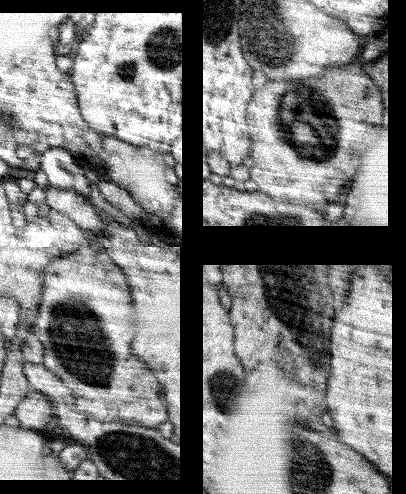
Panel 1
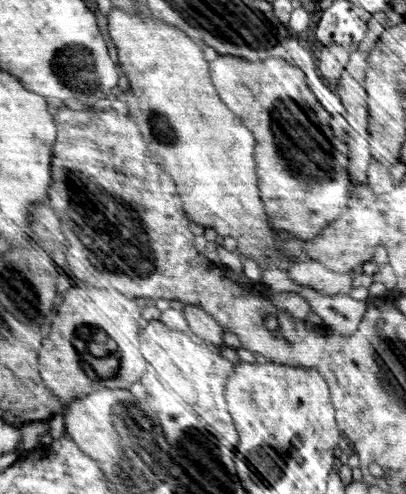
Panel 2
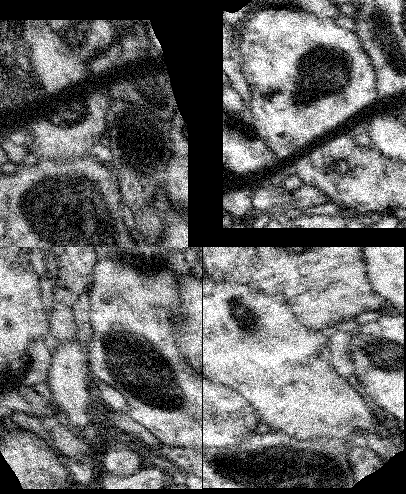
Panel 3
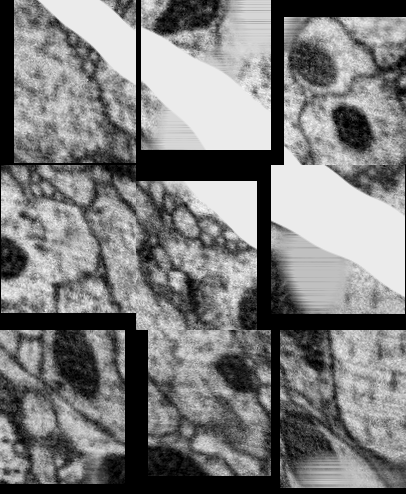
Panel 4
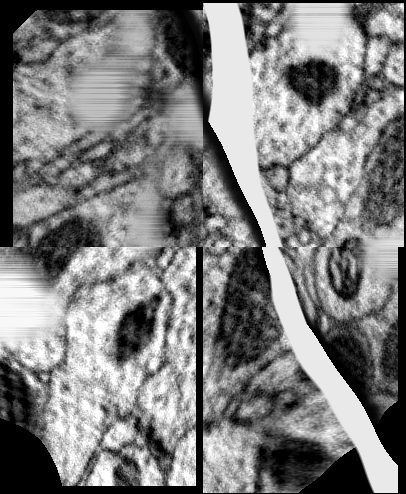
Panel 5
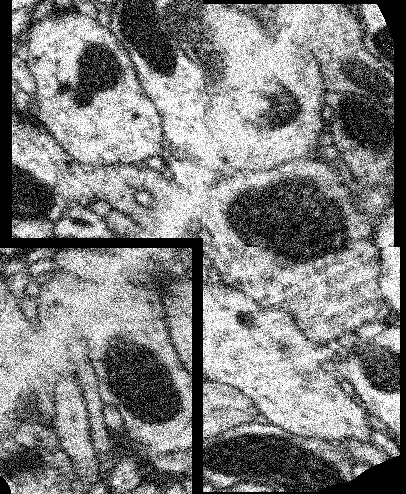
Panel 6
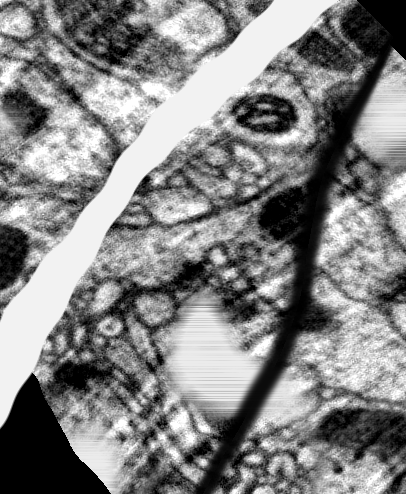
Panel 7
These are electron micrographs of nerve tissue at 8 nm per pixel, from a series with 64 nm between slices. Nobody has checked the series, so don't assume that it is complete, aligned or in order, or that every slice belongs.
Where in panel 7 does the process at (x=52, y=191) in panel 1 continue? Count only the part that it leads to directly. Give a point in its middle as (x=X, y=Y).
(x=153, y=308)

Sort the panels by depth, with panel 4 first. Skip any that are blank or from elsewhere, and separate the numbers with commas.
4, 1, 2, 6, 3, 5, 7

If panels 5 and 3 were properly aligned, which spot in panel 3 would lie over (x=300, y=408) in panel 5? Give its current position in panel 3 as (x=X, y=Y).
(x=172, y=204)

